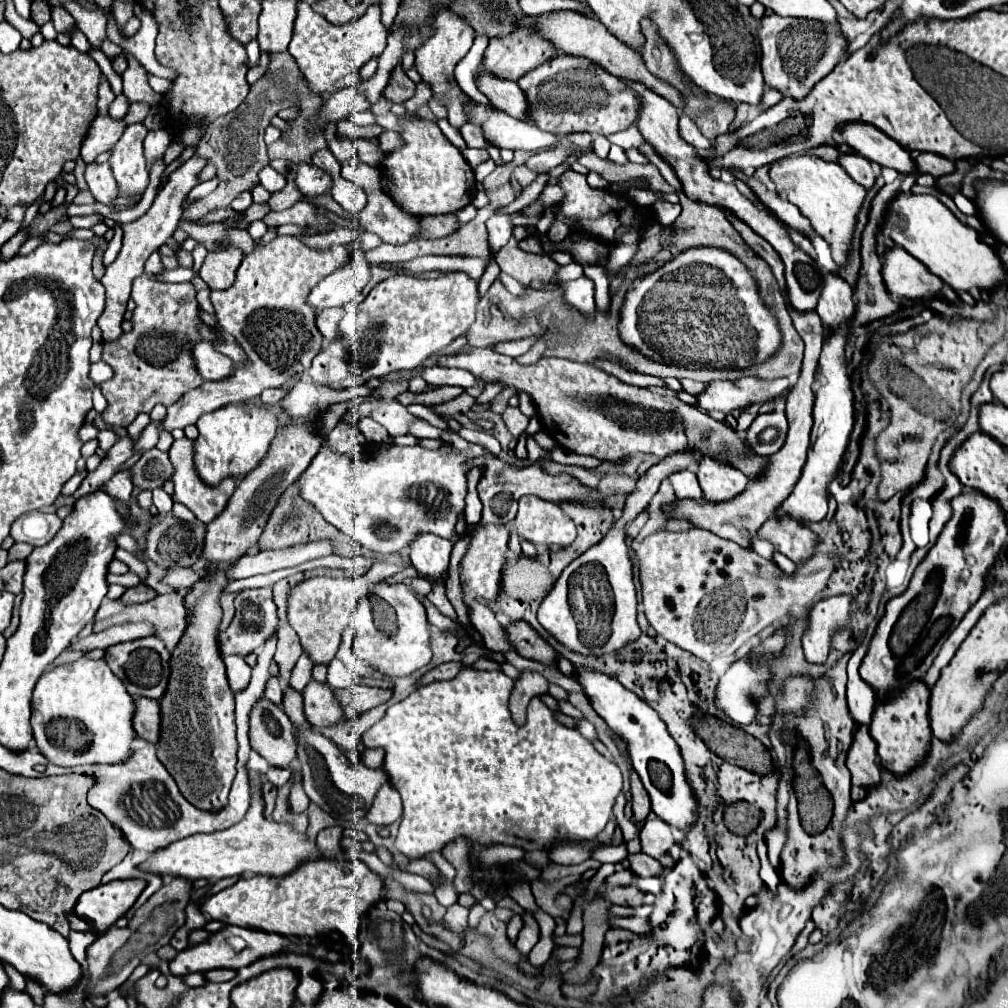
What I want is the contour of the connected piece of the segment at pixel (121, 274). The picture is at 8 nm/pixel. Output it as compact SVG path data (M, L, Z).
M191 156L189 160L185 160L175 172L169 174L167 182L157 192L157 196L153 200L153 206L147 210L147 214L141 216L139 220L131 222L131 224L121 224L121 228L123 228L123 248L121 248L119 256L115 258L115 262L105 268L105 276L101 278L101 284L107 290L107 306L105 306L105 312L101 314L101 318L97 320L97 326L103 332L103 340L115 340L115 338L121 336L121 320L123 320L123 314L127 310L127 300L129 300L129 294L131 294L133 278L143 274L143 266L145 266L147 258L155 250L159 250L159 246L163 246L173 236L173 232L179 224L179 218L183 214L183 200L199 184L197 176L203 168L205 168L203 158Z

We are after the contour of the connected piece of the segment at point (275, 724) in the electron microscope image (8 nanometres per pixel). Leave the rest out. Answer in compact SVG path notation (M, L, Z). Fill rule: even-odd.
M263 698L255 704L249 722L251 748L271 766L289 768L297 756L297 740L293 736L293 724L283 708Z

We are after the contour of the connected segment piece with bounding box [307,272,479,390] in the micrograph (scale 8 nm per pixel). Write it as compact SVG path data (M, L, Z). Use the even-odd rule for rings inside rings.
M465 272L445 274L437 280L417 280L409 274L387 278L359 306L359 338L337 338L323 346L307 374L313 384L331 390L349 390L363 386L375 376L415 370L425 358L443 350L469 330L475 322L477 302L477 282Z

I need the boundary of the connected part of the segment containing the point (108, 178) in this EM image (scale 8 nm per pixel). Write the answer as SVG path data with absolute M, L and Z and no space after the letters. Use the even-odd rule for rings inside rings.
M95 162L87 164L85 168L85 180L89 184L89 190L93 194L93 198L101 204L107 206L121 206L121 208L131 208L133 204L139 202L139 198L127 200L123 198L123 194L119 194L119 186L113 178L113 172L109 166L99 166Z

